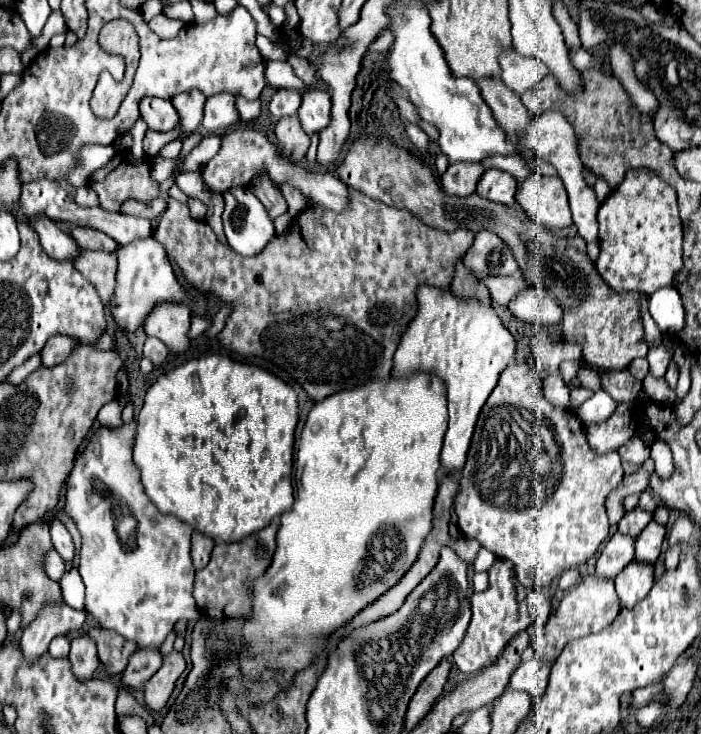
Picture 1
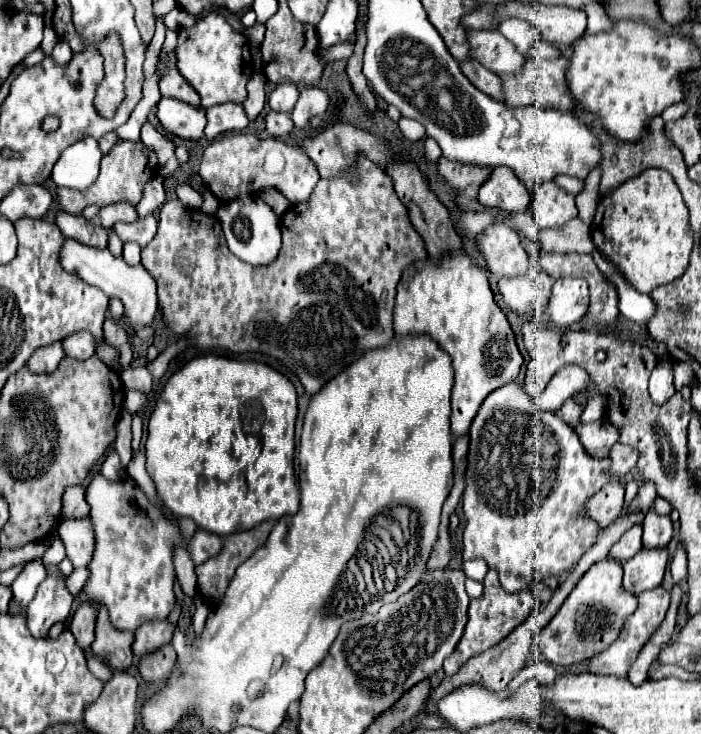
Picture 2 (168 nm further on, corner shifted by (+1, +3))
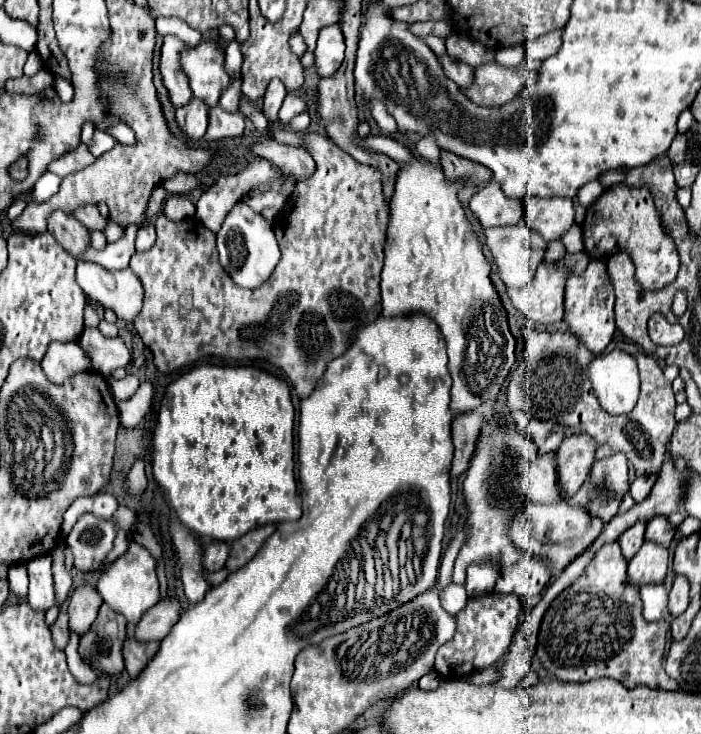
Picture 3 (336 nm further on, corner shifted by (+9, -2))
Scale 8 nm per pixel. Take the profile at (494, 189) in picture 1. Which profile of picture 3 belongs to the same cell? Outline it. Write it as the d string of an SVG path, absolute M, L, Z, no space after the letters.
M488 183L470 199L470 211L478 217L482 227L516 225L522 219L522 205L504 195L498 183Z

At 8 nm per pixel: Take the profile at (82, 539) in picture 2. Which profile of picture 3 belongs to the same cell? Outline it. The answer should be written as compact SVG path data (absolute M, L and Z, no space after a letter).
M120 505L112 519L102 519L94 513L84 513L66 537L66 545L74 555L74 567L80 571L100 567L100 563L112 549L116 529L128 531L134 521L136 513L126 505Z

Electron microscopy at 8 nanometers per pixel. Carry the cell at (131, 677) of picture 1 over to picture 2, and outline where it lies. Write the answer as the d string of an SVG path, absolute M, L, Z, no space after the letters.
M150 620L150 622L142 624L136 630L136 640L132 644L136 658L144 656L146 652L154 652L160 646L168 644L172 640L174 630L176 630L176 626L170 624L168 620Z

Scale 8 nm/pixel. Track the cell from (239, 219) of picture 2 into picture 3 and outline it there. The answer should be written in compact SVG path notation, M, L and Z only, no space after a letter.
M244 201L236 203L222 223L222 229L218 231L218 253L220 263L228 271L232 281L246 289L260 287L270 277L280 259L280 249L272 225L260 213L252 211Z

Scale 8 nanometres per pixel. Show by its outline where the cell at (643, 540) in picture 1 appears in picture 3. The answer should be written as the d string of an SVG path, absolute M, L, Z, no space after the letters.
M654 517L648 521L646 525L646 535L644 535L648 541L654 541L662 547L668 547L672 537L674 537L674 527L668 523L666 517Z

